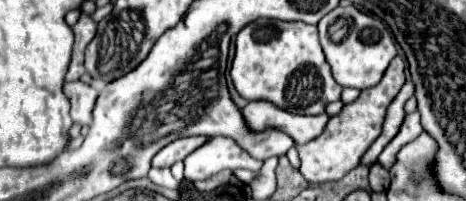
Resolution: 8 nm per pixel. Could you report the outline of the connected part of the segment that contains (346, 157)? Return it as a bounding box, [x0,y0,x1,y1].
[296,55,406,182]

